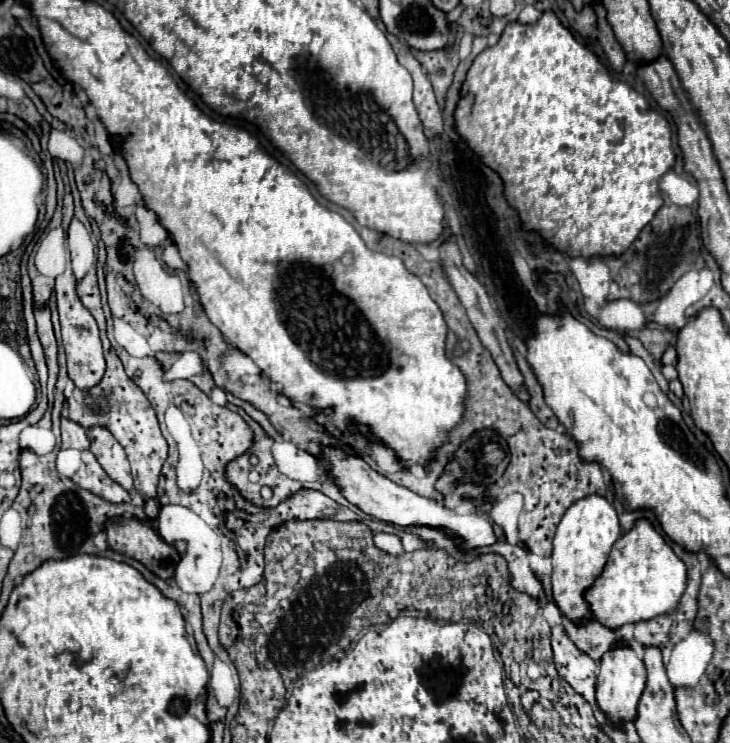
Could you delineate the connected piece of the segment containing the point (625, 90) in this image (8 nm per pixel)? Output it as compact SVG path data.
M545 11L541 19L535 25L521 25L521 23L509 23L499 37L495 47L489 47L481 51L473 65L467 71L467 77L459 91L459 101L453 113L455 129L459 137L467 143L467 147L479 157L479 161L487 167L491 167L495 173L503 179L503 195L509 207L513 207L521 217L521 227L525 231L537 231L543 241L547 241L557 251L565 253L569 257L597 257L597 255L613 255L619 257L641 233L641 229L653 219L657 209L663 205L663 199L659 195L659 179L673 167L675 155L671 149L671 129L667 119L649 107L643 95L639 95L635 89L631 89L627 83L613 81L611 75L605 71L605 67L599 63L599 59L583 47L569 29L565 29L553 11Z

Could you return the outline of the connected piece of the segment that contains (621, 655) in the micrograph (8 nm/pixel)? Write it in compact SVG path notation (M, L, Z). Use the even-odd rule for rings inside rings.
M615 647L601 657L597 675L597 705L611 725L621 727L627 721L635 721L637 703L645 689L645 675L645 665L631 647Z

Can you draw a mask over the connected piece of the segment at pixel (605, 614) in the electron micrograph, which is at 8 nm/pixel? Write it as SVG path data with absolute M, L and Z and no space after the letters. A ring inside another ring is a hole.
M637 519L635 525L615 541L603 575L591 589L587 589L585 599L601 625L619 629L627 623L639 623L675 611L685 587L685 563L675 555L649 519Z

